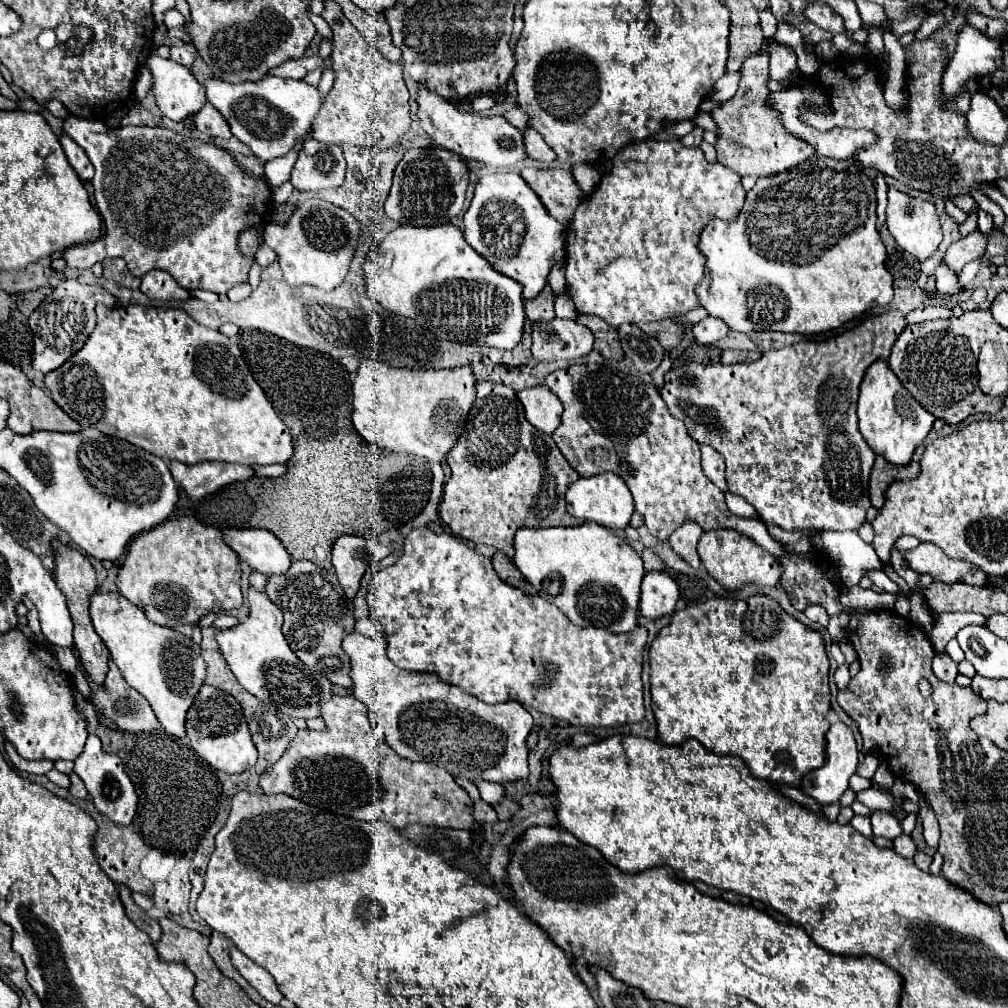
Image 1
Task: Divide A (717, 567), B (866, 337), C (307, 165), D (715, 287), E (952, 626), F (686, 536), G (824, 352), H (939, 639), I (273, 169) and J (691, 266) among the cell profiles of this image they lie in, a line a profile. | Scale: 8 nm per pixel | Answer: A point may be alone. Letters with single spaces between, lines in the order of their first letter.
A
B G
C
D
E H
F
I
J

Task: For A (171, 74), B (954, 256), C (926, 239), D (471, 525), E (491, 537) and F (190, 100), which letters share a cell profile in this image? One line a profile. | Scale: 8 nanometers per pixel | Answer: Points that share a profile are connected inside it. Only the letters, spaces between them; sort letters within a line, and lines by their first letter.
A F
B
C
D E

